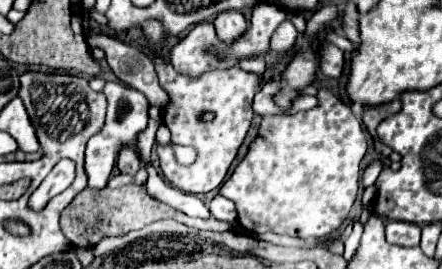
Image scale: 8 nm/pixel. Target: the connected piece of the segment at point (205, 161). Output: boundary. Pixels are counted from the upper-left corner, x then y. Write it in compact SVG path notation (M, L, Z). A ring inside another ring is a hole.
M155 59L155 69L159 75L161 87L169 93L171 103L165 107L163 123L171 131L171 141L179 145L191 145L197 149L197 161L189 167L183 167L175 161L173 149L169 145L157 145L157 153L161 159L161 171L165 179L185 193L209 193L219 187L227 175L231 161L241 147L251 119L253 109L251 101L255 91L259 89L261 77L243 69L217 69L203 73L201 77L185 77L173 69L171 63L163 59ZM201 111L213 111L215 119L211 123L201 123ZM219 121L219 123L217 123Z

